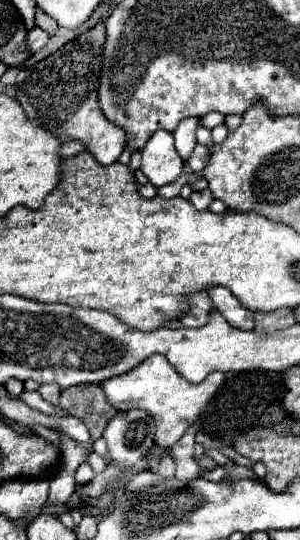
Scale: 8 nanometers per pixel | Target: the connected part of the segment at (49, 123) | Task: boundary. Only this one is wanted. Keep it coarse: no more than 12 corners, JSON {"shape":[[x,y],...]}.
{"shape":[[98,21],[32,69],[16,99],[28,119],[78,139],[102,165],[124,129],[104,117]]}

